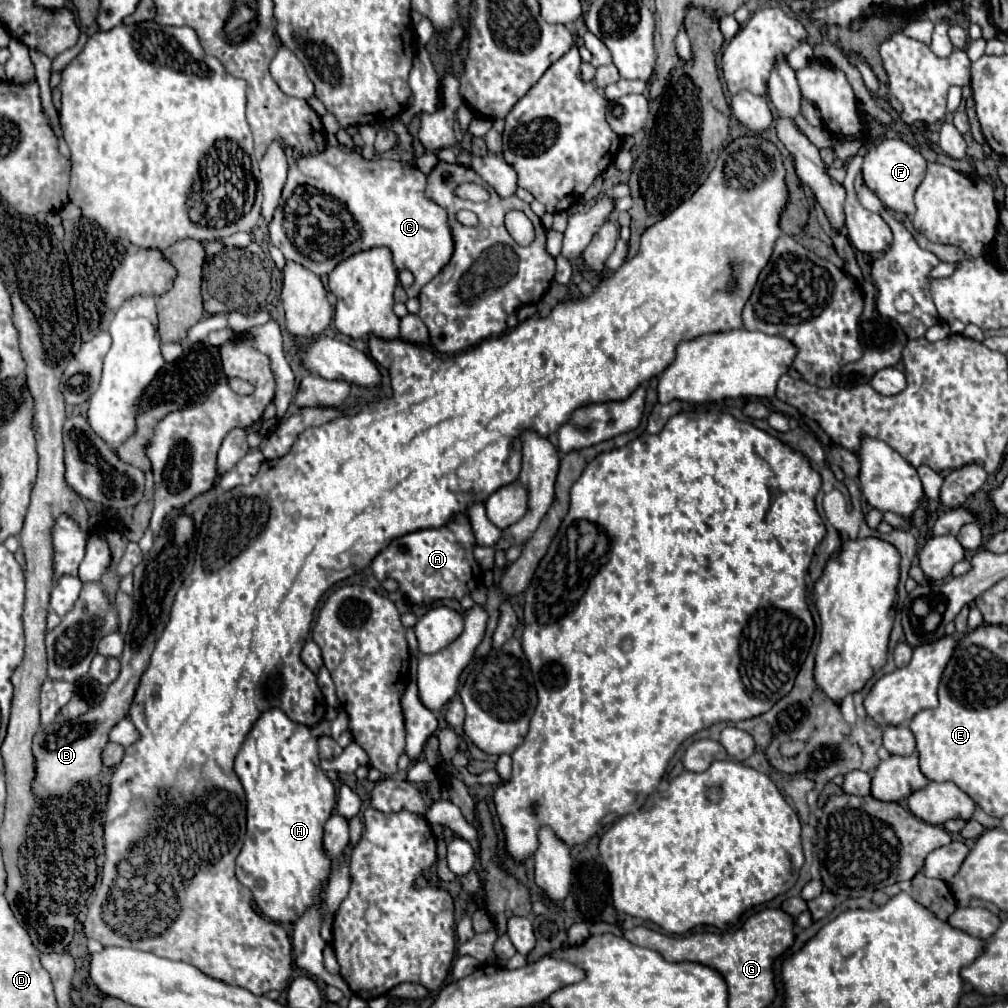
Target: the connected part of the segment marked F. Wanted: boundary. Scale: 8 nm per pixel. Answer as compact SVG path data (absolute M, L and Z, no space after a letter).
M894 137L894 139L884 139L882 143L874 145L862 163L862 173L864 181L870 191L892 211L912 215L916 211L914 207L914 191L922 183L926 175L926 159L916 151L908 141Z

